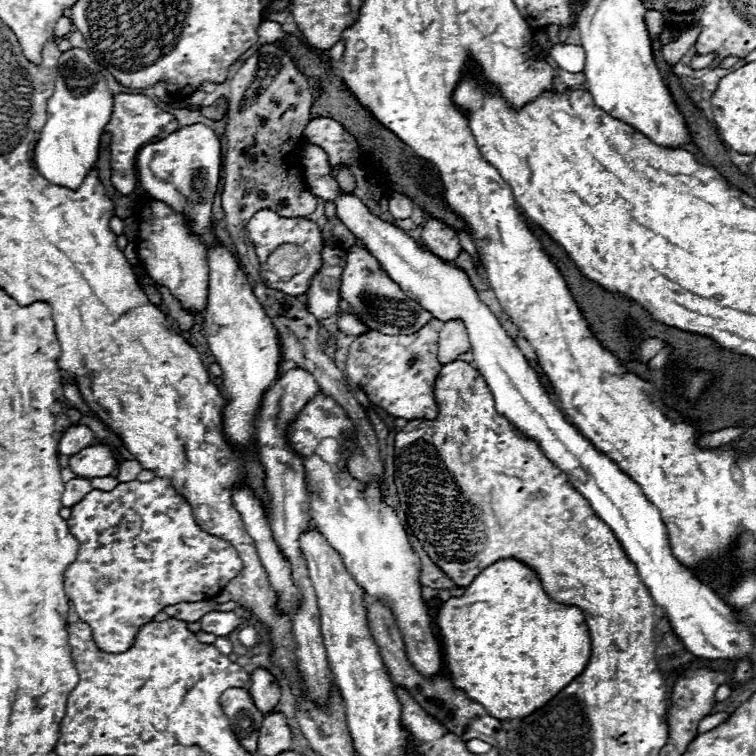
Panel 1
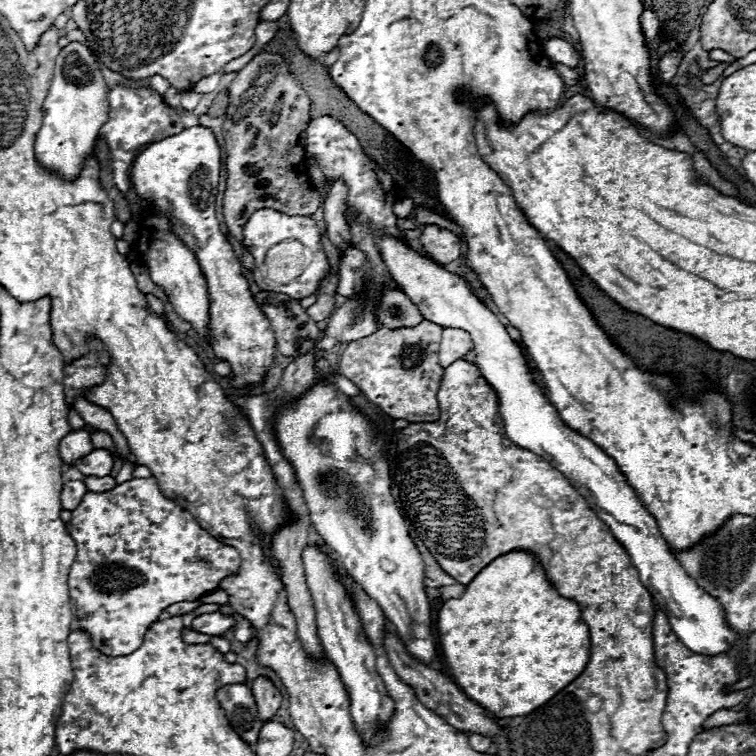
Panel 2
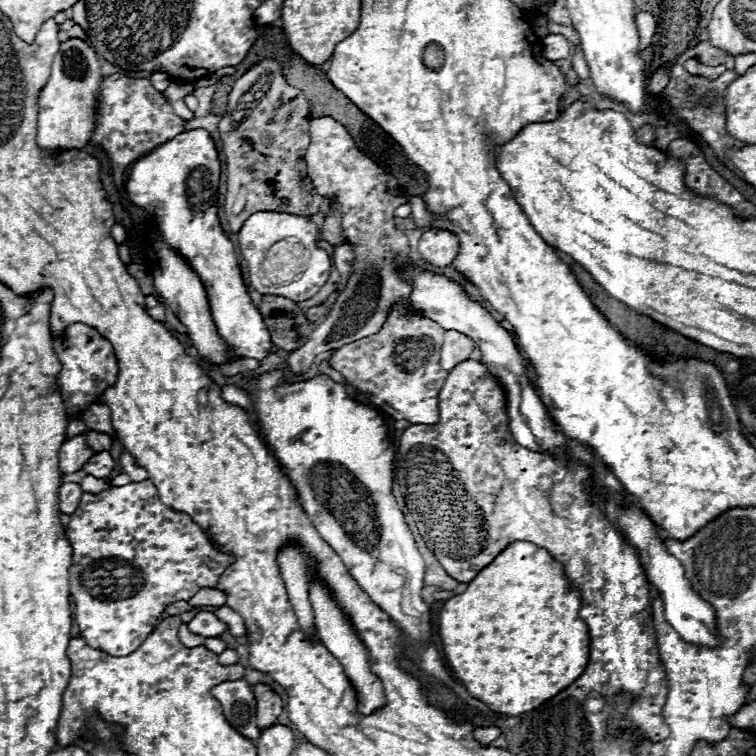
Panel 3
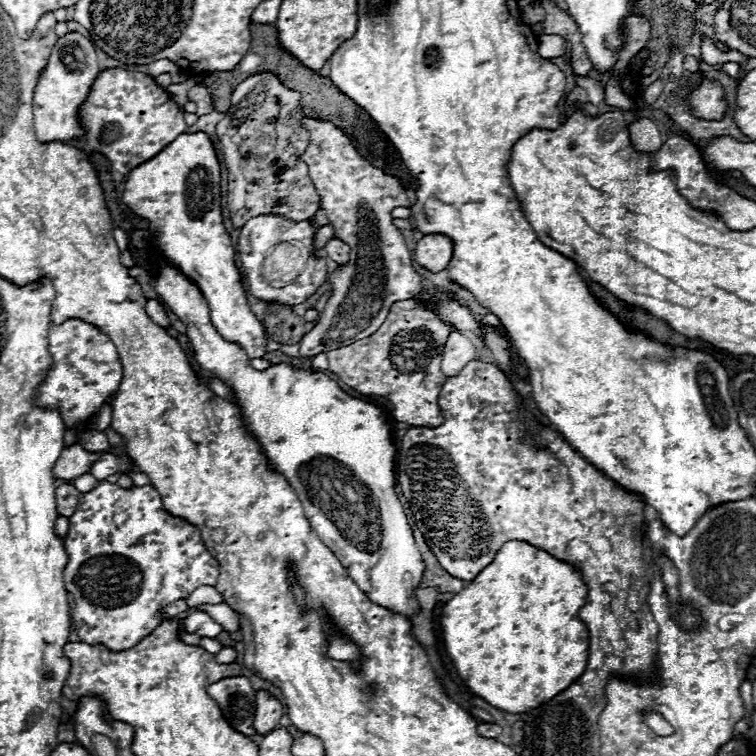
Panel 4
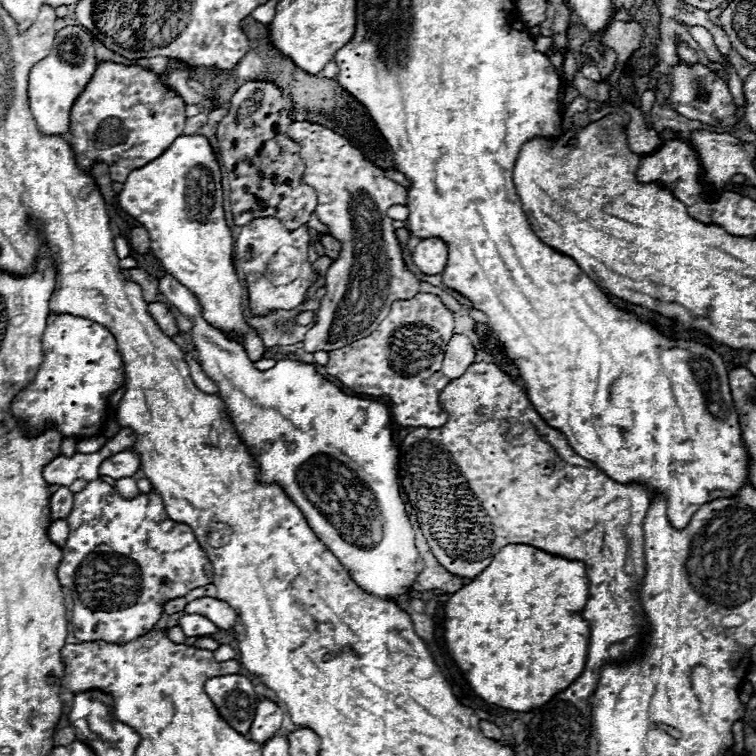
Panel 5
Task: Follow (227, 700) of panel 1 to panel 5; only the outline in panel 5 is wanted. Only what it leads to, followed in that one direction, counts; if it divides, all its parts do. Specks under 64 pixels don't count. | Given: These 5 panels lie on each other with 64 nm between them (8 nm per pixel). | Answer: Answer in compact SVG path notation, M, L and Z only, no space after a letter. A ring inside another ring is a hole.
M228 674L210 678L204 684L206 694L214 702L220 716L240 734L248 734L254 714L258 696L254 692L252 682L240 674Z

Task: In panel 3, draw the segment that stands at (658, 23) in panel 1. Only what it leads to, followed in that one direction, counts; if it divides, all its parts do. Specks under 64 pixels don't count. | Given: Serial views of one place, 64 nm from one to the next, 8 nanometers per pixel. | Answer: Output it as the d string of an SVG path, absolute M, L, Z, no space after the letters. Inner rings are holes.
M640 12L636 16L636 28L638 28L638 36L640 36L640 50L648 48L654 34L656 34L656 20L650 12Z

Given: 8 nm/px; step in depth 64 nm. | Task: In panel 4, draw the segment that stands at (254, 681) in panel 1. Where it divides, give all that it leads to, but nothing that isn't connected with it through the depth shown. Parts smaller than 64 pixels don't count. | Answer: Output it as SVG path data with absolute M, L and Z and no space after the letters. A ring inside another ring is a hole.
M258 690L256 692L256 716L254 716L254 730L256 730L256 734L264 736L270 730L278 728L282 712L284 712L284 706L282 706L280 700L276 700L266 690Z

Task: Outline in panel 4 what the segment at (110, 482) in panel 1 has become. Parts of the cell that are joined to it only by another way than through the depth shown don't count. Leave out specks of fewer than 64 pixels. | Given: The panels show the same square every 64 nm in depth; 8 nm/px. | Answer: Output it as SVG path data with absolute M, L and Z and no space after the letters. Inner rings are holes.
M84 474L84 476L80 476L80 478L74 482L74 486L76 486L78 492L84 494L84 492L96 488L96 486L98 486L98 480L96 480L92 474Z

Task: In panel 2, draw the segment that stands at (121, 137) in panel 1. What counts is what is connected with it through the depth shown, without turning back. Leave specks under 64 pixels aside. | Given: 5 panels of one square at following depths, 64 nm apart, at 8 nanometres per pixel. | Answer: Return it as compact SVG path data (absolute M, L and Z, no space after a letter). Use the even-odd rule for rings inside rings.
M116 86L112 92L108 92L108 102L110 102L110 112L108 112L108 122L100 128L100 136L106 138L112 158L120 160L128 166L114 168L114 184L120 192L128 192L132 182L130 182L130 172L132 172L132 162L134 158L146 148L146 144L164 140L172 134L178 134L184 130L180 116L172 112L172 108L150 88L132 88L132 86Z

